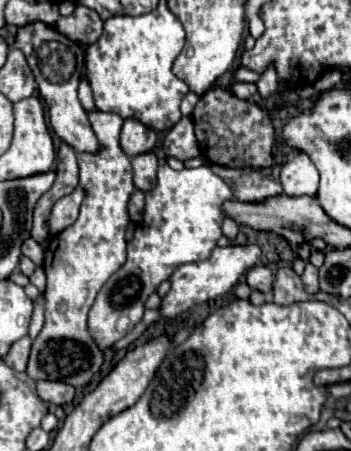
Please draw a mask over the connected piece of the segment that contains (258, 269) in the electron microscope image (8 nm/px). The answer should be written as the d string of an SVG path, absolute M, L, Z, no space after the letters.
M255 266L251 268L251 272L247 272L247 284L251 290L259 290L259 292L269 292L273 286L273 272L267 266Z

